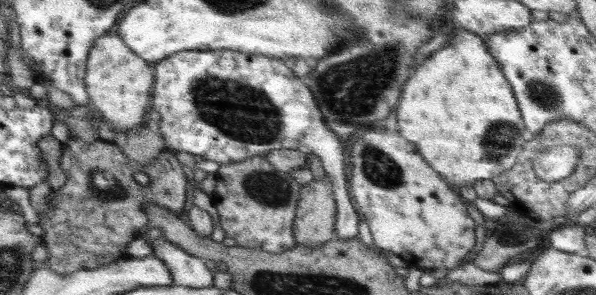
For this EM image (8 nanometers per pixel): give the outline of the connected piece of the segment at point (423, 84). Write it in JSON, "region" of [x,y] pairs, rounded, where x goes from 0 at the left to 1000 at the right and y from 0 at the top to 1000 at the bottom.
{"region":[[[767,98],[760,115],[757,142],[727,176],[727,190],[716,197],[680,285],[666,353],[666,451],[690,475],[713,549],[763,641],[792,634],[800,614],[826,607],[854,576],[894,458],[881,434],[861,305],[831,197],[817,176],[810,125],[779,98]]]}

